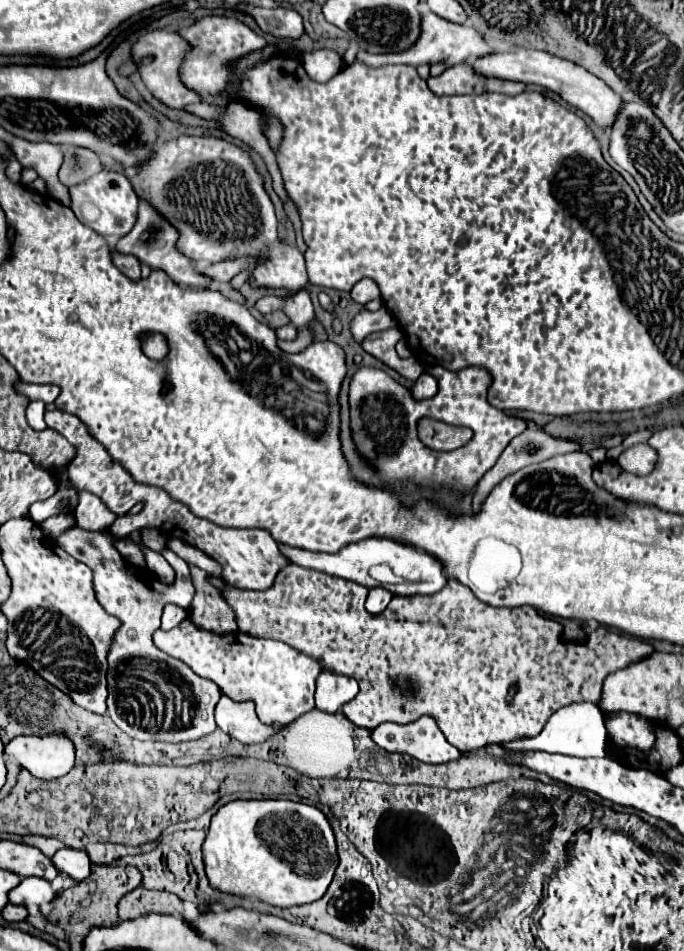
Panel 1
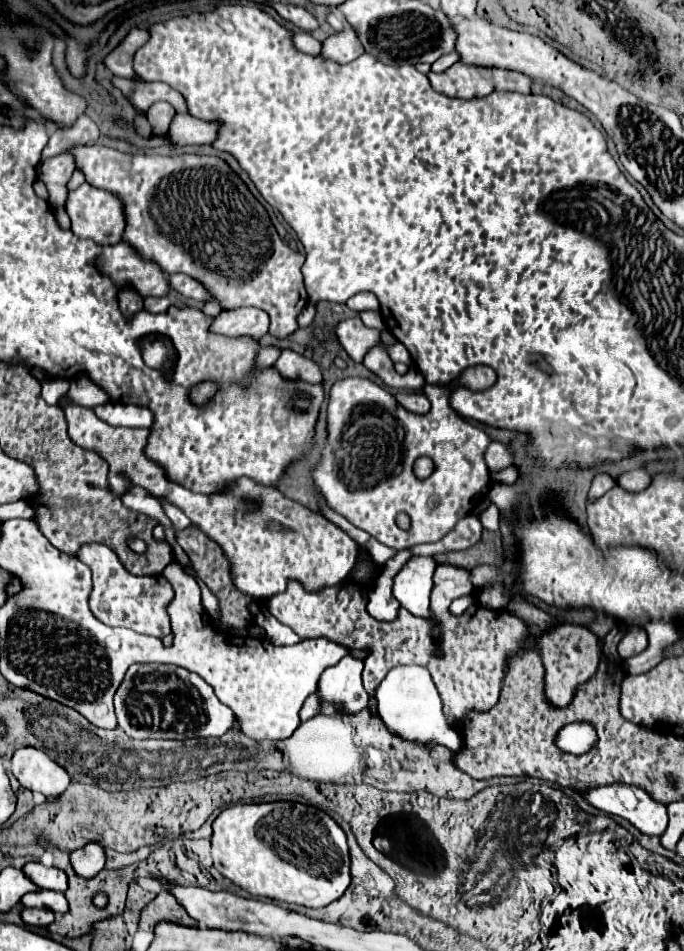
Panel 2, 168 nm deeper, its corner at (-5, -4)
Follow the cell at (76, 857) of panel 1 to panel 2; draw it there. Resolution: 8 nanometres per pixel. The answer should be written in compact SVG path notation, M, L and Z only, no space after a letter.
M88 843L86 847L70 853L70 863L74 871L84 879L92 879L94 875L98 875L104 869L104 861L104 849L98 843Z

